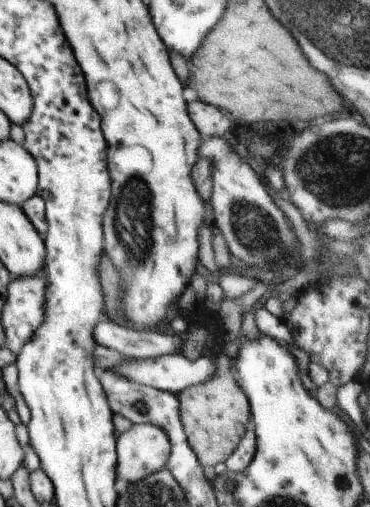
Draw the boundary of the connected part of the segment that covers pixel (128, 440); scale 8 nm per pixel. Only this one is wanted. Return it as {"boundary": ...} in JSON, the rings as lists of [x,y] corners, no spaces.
{"boundary":[[[149,423],[132,424],[129,430],[118,436],[116,451],[118,452],[118,478],[124,478],[126,482],[142,482],[154,473],[166,468],[171,452],[171,443],[158,426]]]}

